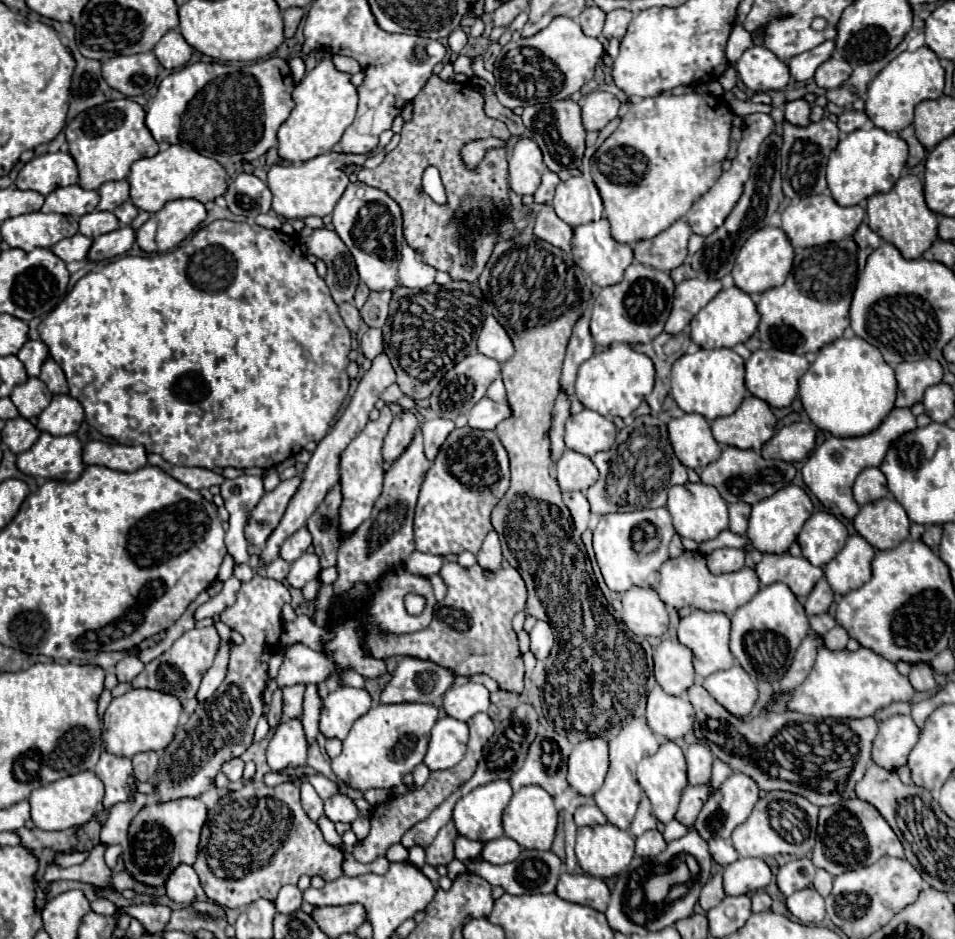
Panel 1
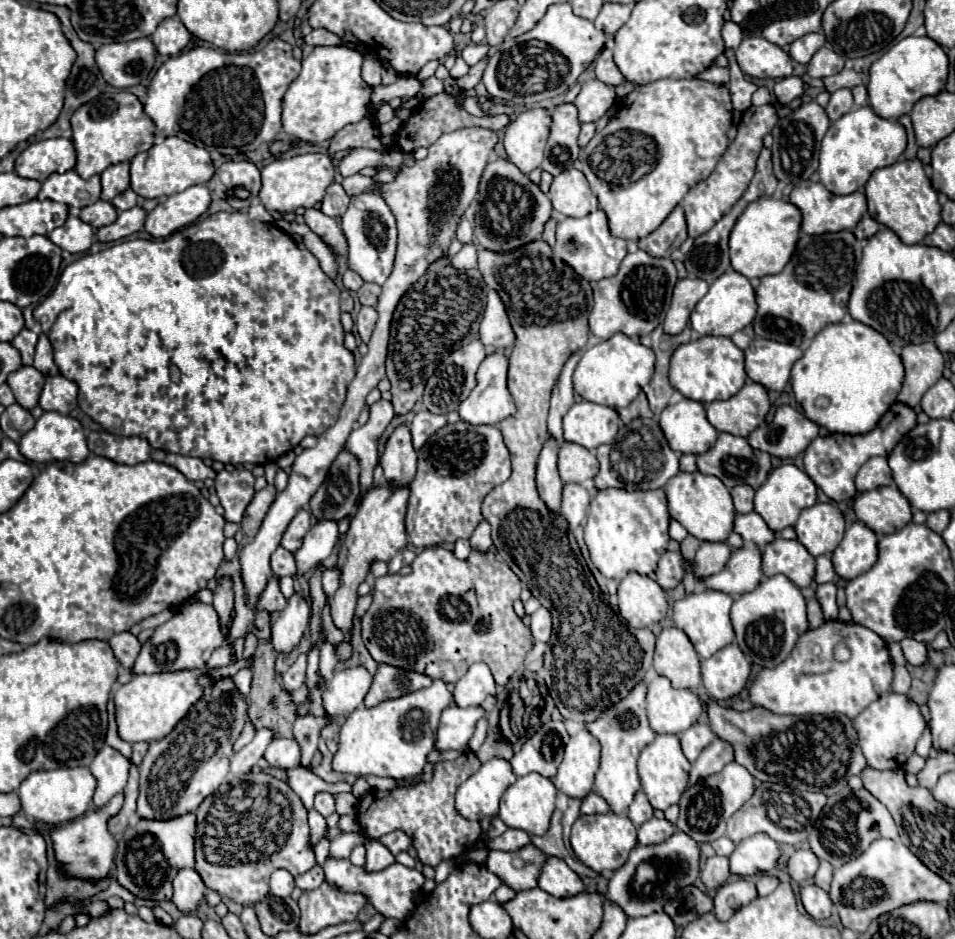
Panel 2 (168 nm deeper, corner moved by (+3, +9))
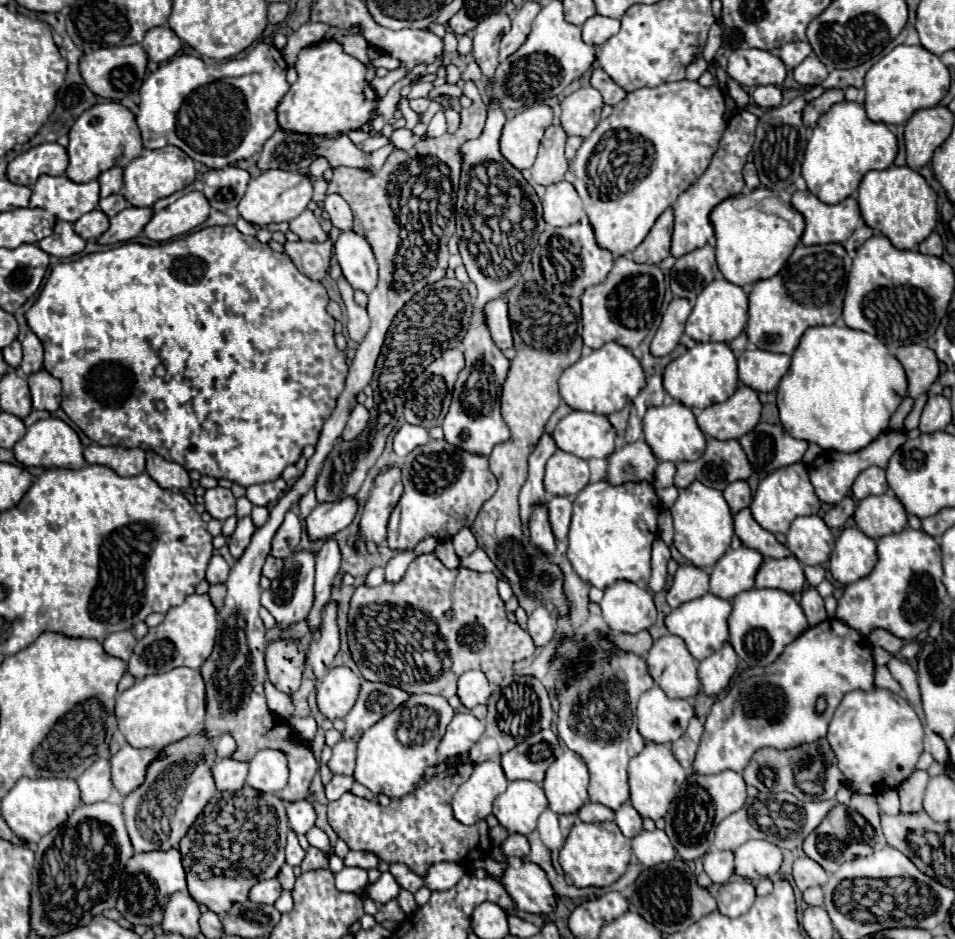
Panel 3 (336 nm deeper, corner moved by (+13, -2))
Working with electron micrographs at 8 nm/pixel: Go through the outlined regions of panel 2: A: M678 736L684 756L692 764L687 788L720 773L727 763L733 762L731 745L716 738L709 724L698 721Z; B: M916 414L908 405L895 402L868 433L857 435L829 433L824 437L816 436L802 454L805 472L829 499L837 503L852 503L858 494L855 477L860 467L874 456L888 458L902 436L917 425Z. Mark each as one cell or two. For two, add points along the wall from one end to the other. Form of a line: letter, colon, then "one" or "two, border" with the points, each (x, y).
A: two, border (715, 737), (703, 751), (692, 764)
B: one

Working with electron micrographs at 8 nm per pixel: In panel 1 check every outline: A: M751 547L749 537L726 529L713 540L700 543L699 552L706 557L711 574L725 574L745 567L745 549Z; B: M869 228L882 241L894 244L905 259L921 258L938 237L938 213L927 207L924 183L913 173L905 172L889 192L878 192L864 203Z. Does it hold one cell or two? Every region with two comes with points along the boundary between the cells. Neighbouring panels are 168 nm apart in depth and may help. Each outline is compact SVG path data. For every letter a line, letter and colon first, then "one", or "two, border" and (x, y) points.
A: two, border (744, 550), (739, 547), (721, 547), (712, 550), (706, 557)
B: one

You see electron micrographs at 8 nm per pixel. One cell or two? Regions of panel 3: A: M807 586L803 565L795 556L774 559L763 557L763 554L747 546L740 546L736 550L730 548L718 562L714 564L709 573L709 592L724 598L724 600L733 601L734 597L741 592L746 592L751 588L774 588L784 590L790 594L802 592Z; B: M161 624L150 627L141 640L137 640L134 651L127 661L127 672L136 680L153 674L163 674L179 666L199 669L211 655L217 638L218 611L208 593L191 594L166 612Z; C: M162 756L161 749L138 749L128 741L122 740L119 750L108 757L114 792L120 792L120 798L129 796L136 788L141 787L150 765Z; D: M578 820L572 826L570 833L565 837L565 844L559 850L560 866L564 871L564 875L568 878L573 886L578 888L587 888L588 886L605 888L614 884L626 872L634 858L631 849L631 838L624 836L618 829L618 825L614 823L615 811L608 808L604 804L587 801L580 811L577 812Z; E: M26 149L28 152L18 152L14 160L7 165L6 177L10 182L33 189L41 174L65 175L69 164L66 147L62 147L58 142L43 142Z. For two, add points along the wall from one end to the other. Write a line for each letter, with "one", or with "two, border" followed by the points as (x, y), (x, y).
A: two, border (765, 557), (755, 574), (755, 587)
B: one
C: one
D: two, border (579, 821), (596, 822), (612, 821)
E: one

